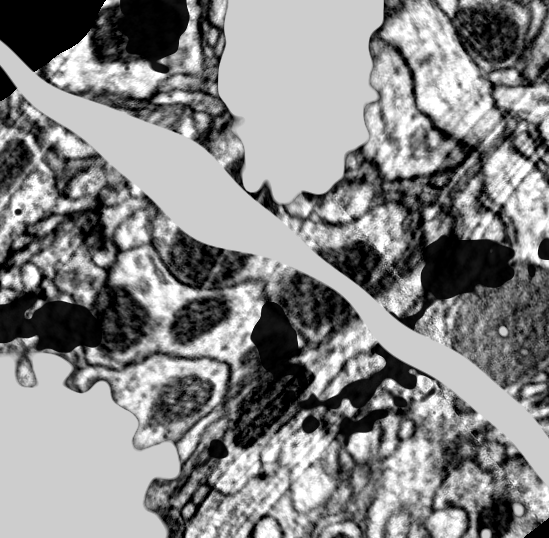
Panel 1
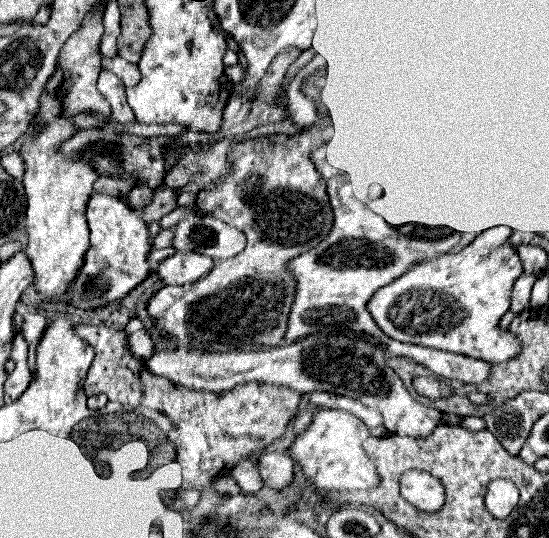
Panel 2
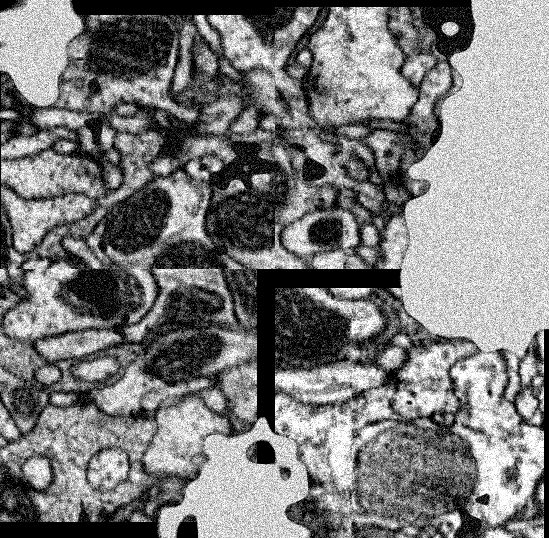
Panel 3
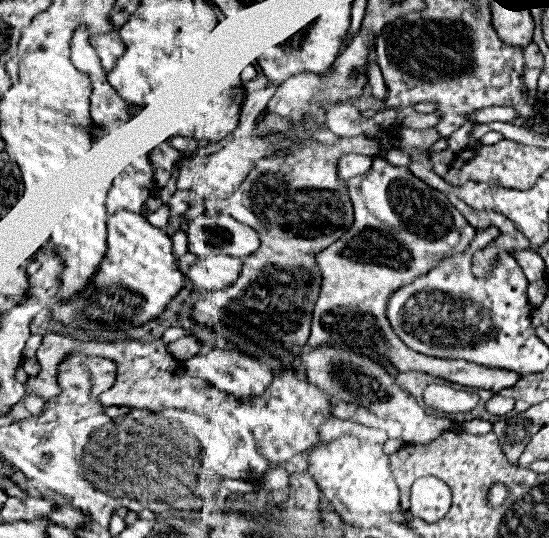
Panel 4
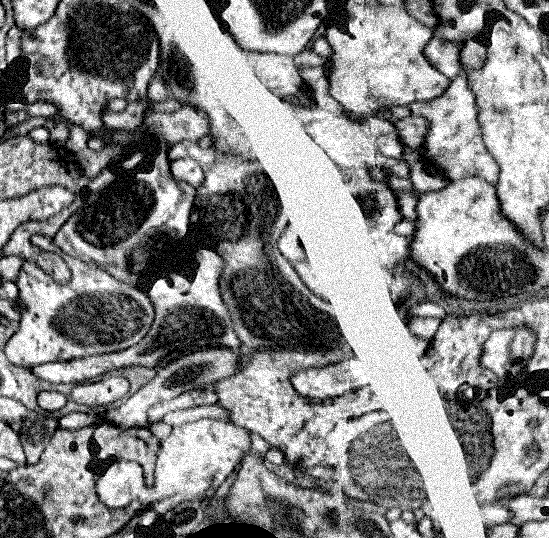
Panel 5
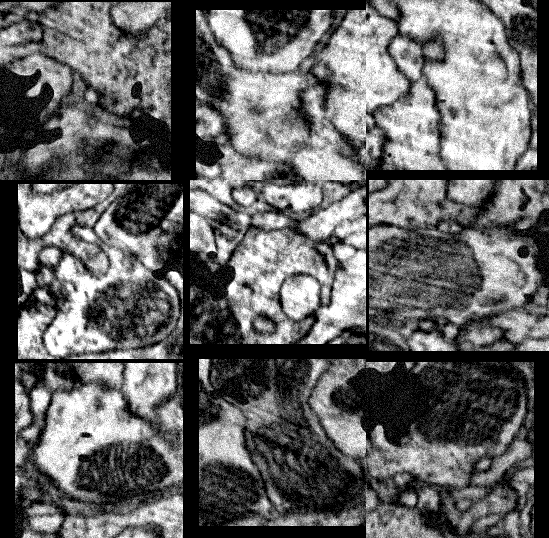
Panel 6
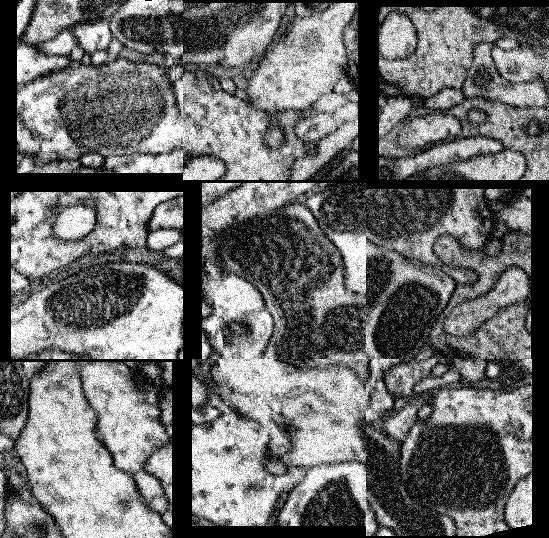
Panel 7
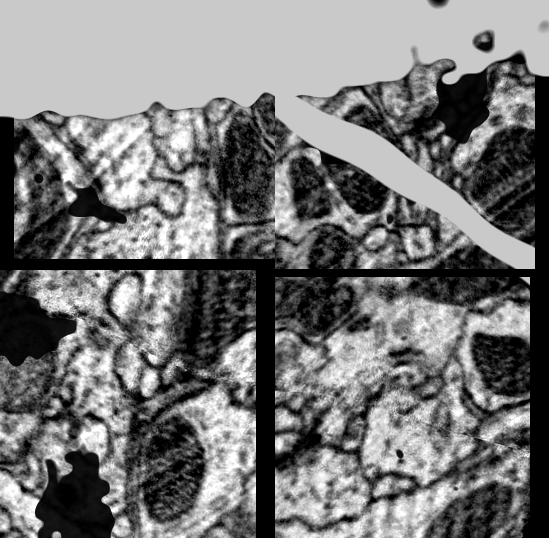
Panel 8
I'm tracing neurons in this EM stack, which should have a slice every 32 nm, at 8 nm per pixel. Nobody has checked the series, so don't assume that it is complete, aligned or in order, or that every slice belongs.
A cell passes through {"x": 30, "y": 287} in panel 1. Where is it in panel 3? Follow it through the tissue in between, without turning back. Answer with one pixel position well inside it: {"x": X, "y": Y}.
{"x": 106, "y": 134}

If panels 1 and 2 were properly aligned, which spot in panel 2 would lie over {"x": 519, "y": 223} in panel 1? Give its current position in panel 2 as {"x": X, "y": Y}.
{"x": 74, "y": 392}

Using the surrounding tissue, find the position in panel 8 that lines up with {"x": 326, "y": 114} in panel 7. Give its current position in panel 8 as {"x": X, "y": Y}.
{"x": 173, "y": 134}

